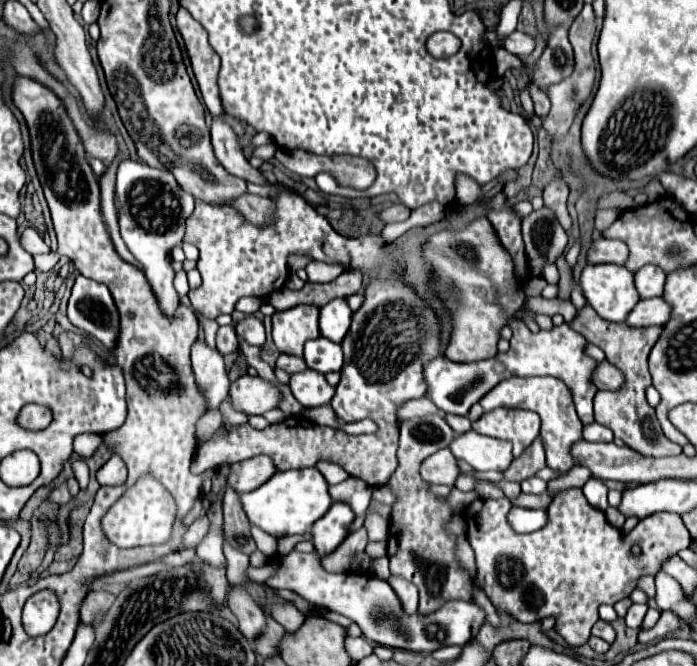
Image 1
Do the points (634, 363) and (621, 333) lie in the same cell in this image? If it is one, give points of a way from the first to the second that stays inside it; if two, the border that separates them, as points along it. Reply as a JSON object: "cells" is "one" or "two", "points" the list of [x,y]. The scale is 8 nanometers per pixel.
{"cells":"one","points":[[625,347]]}

